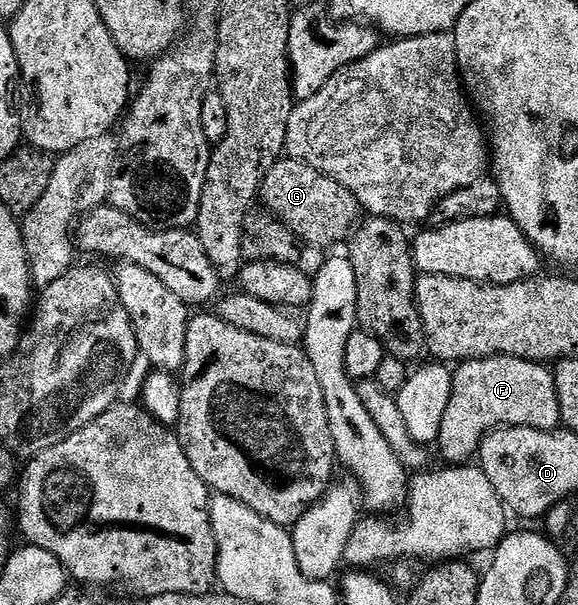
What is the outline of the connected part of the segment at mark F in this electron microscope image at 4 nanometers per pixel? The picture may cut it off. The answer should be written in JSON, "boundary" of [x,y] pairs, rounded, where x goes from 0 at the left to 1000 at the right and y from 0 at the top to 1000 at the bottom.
{"boundary":[[[834,590],[829,597],[803,597],[784,612],[782,660],[775,660],[775,679],[768,679],[768,699],[754,742],[765,747],[773,770],[804,770],[822,760],[834,727],[853,709],[948,709],[967,707],[972,688],[969,666],[962,653],[958,618],[943,602],[927,597],[908,597],[898,590]]]}

